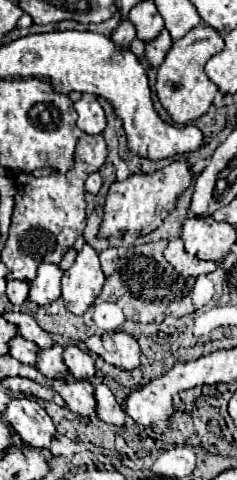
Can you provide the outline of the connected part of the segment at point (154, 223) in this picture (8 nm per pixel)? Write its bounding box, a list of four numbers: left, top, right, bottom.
[99,160,193,238]

